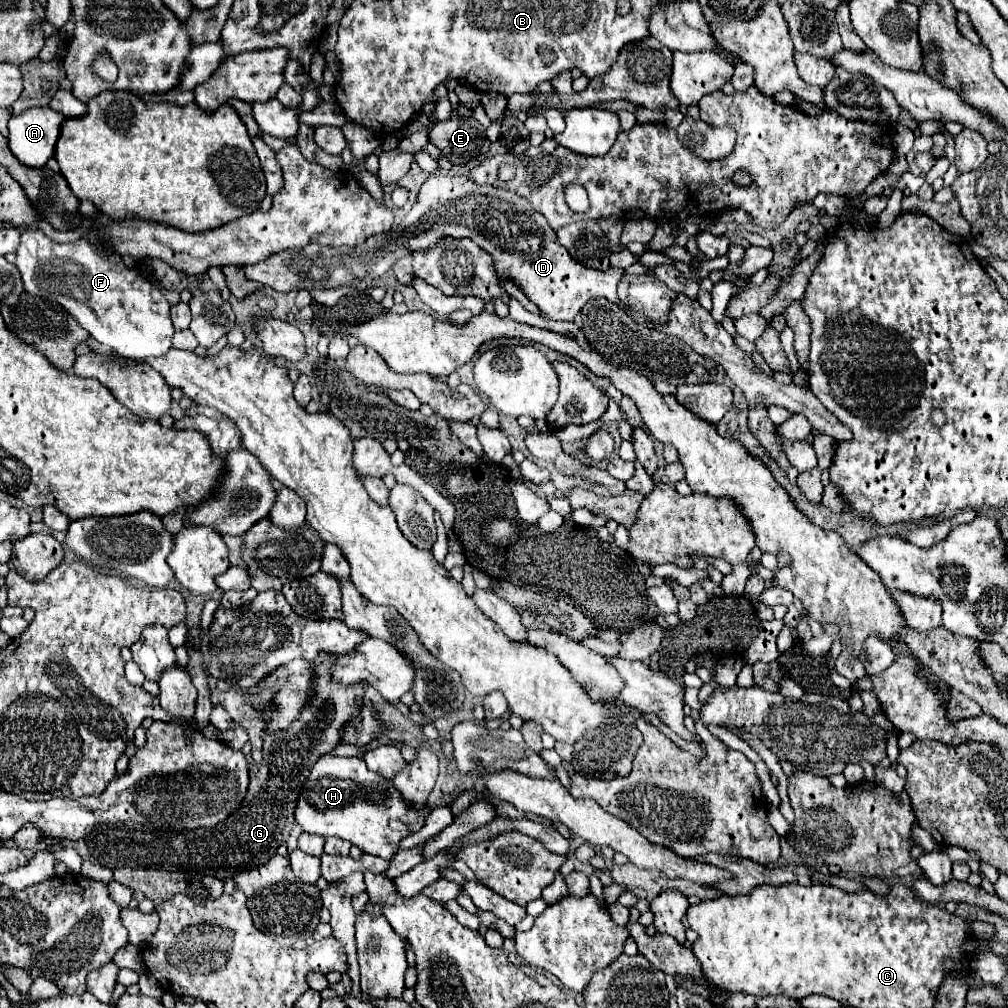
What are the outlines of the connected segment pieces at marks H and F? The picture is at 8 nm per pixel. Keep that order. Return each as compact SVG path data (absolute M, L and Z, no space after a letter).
M323 755L317 765L313 765L309 781L297 799L295 821L307 833L347 839L365 853L391 859L399 841L421 829L427 813L429 807L421 811L411 809L399 797L393 781L389 783L381 775L369 771L361 757Z
M29 229L21 235L15 265L27 293L63 305L95 341L111 347L119 357L145 361L171 349L173 323L165 295L137 277L117 255L109 257L105 249L95 249L87 239L55 243L43 231Z

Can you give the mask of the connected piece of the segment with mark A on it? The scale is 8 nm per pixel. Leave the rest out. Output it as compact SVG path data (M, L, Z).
M33 107L13 115L9 119L9 149L21 163L43 167L53 157L63 119L51 107Z

